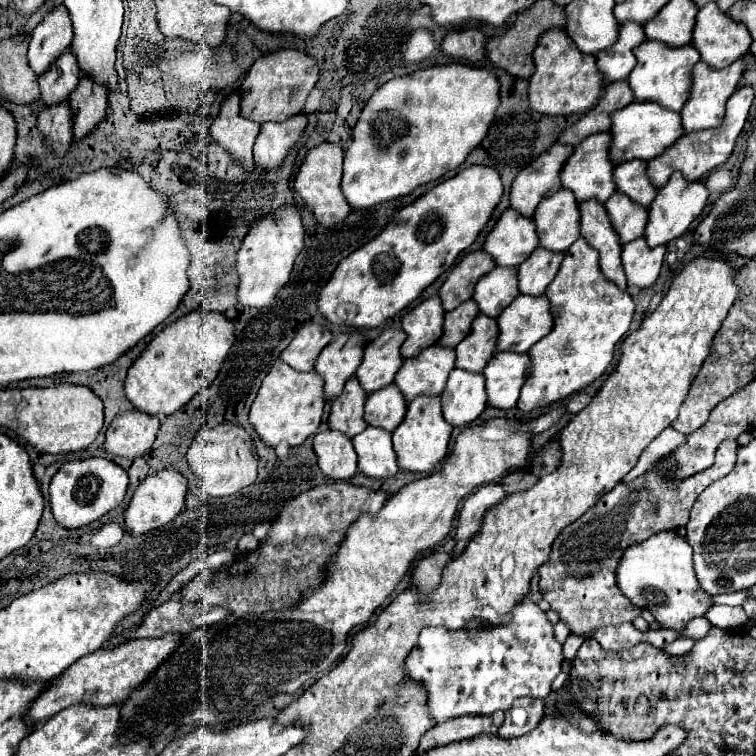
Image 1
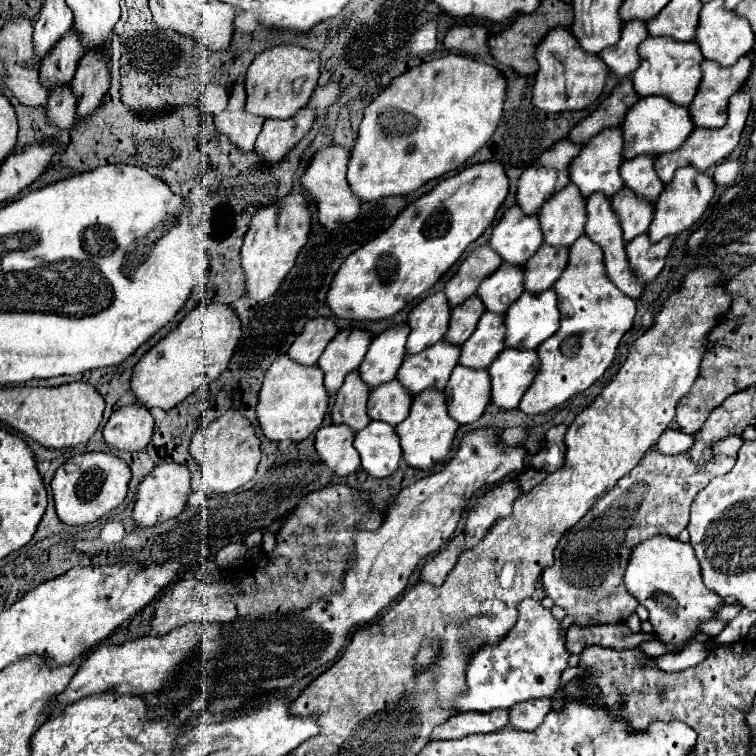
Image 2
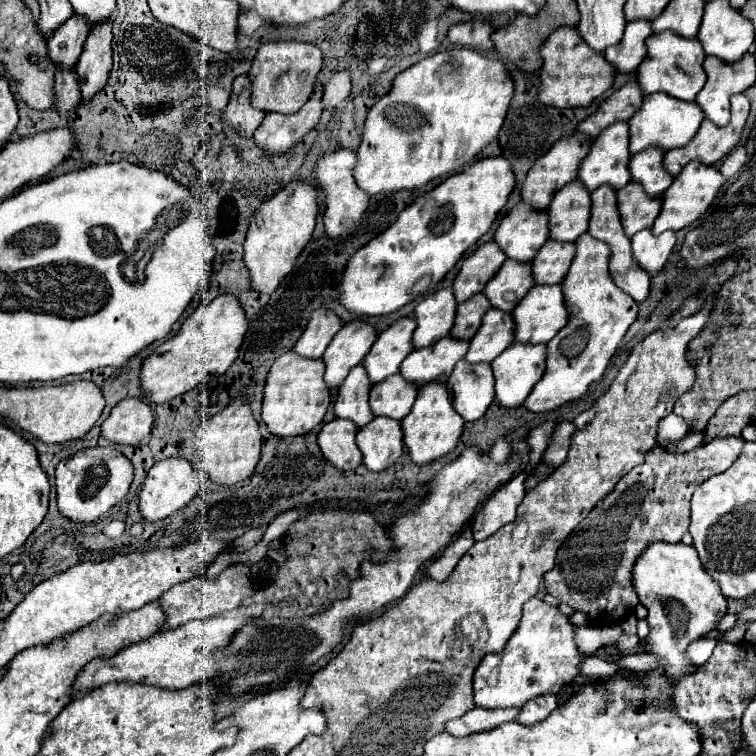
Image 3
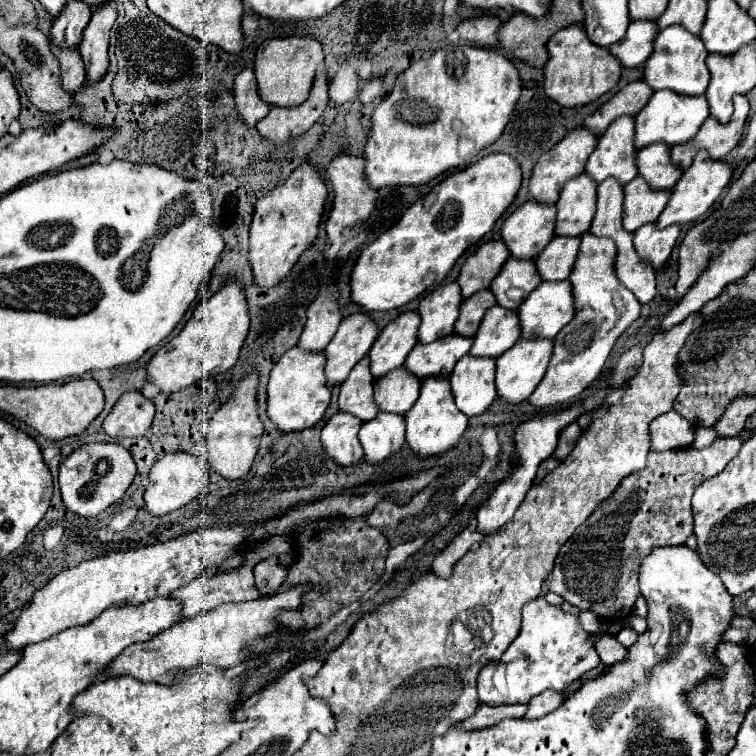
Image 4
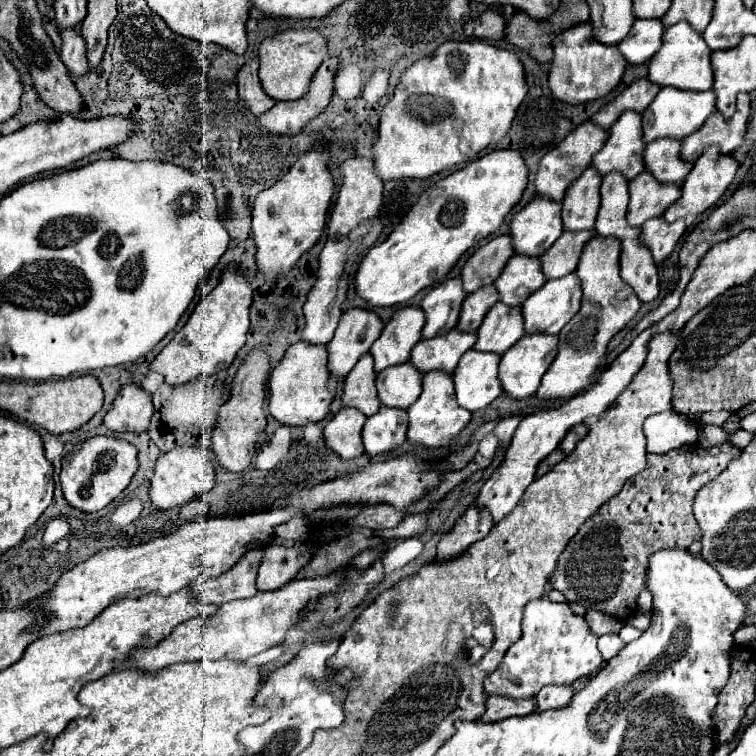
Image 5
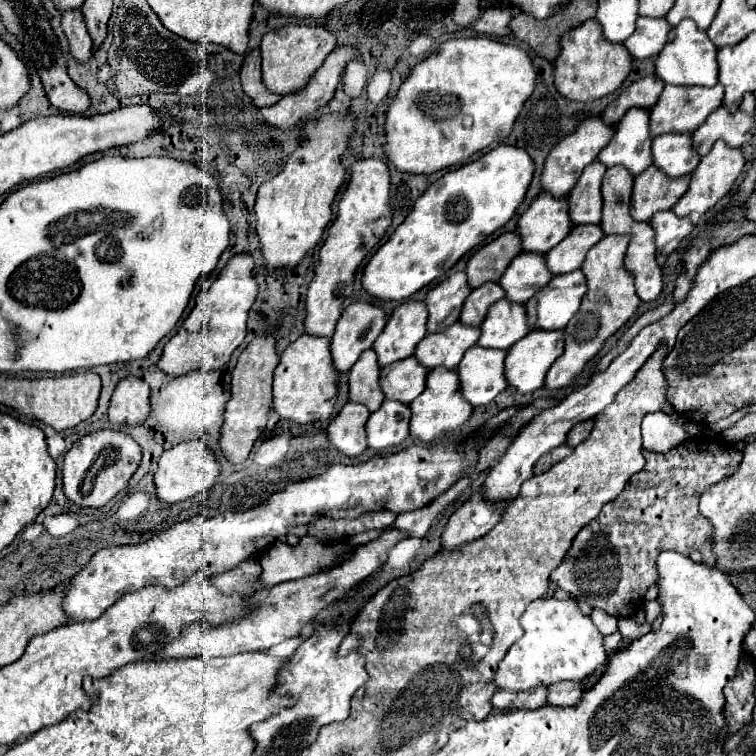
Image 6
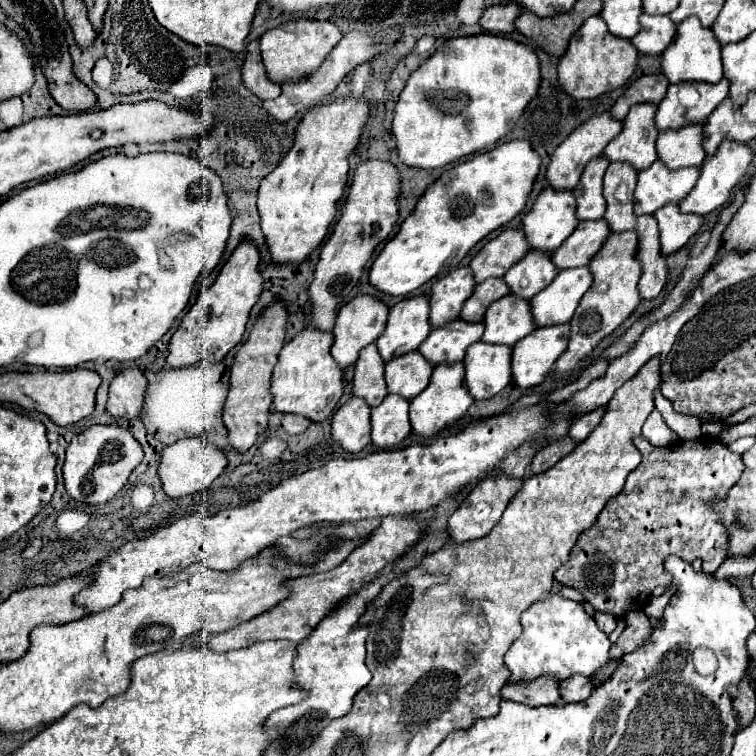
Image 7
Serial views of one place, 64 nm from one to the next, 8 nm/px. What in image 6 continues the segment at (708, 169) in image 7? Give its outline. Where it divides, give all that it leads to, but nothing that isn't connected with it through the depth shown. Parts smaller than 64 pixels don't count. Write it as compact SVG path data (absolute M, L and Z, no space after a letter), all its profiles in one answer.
M718 140L712 146L712 150L700 158L700 164L690 174L690 186L688 186L686 194L672 206L672 212L676 216L690 216L692 212L698 212L698 214L708 212L718 200L722 200L730 192L732 184L736 182L736 178L740 176L740 172L744 168L744 162L746 160L738 148L728 148L722 140Z

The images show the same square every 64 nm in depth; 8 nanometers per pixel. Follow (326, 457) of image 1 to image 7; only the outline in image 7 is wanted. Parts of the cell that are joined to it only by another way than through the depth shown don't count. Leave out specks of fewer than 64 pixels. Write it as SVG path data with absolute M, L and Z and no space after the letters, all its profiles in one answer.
M350 398L332 418L332 440L358 454L370 444L370 408L362 398Z

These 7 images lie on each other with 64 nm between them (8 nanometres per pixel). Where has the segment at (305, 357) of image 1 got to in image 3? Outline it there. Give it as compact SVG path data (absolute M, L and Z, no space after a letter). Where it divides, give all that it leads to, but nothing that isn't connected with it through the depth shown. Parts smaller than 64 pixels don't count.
M320 308L308 320L306 330L300 336L300 340L296 342L296 346L292 348L292 352L312 358L312 360L318 360L318 358L322 358L326 346L330 344L330 340L336 336L336 332L340 328L342 328L342 322L338 320L338 316Z

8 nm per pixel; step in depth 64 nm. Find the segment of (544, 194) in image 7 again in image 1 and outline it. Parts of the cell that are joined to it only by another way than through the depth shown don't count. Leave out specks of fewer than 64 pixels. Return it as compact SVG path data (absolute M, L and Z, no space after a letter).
M508 208L484 240L484 252L492 256L496 266L516 268L538 246L536 226L516 210Z

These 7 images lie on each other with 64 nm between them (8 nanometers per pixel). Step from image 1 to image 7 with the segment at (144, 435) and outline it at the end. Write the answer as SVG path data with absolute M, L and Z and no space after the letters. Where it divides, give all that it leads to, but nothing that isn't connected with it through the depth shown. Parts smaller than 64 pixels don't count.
M128 368L122 374L118 374L110 384L108 412L116 420L138 418L144 406L146 386L148 382L144 378L144 372L138 368Z

